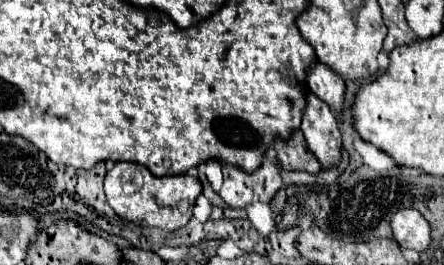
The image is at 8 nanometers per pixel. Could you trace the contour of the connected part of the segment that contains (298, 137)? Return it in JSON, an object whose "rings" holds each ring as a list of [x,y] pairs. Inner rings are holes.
{"rings":[[[294,129],[286,141],[276,139],[274,147],[278,153],[278,161],[284,169],[304,169],[314,175],[322,169],[316,155],[306,147],[306,141],[300,129]]]}

